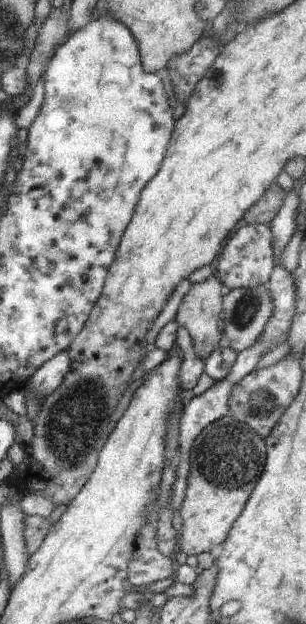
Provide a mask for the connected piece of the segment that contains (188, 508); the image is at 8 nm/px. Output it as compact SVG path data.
M231 415L210 423L198 435L194 447L190 449L190 473L180 511L182 533L177 539L178 551L188 557L198 556L224 544L230 527L244 510L256 481L262 475L264 463L264 438Z

